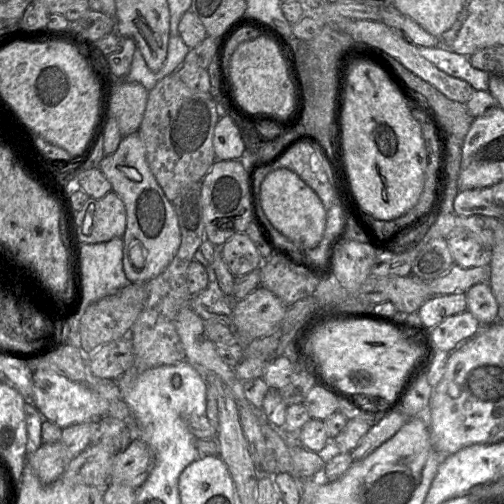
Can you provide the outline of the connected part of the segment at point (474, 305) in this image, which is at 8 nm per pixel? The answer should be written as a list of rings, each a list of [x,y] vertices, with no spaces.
[[[481,282],[471,286],[466,292],[467,310],[481,323],[489,325],[502,315],[488,282]]]

